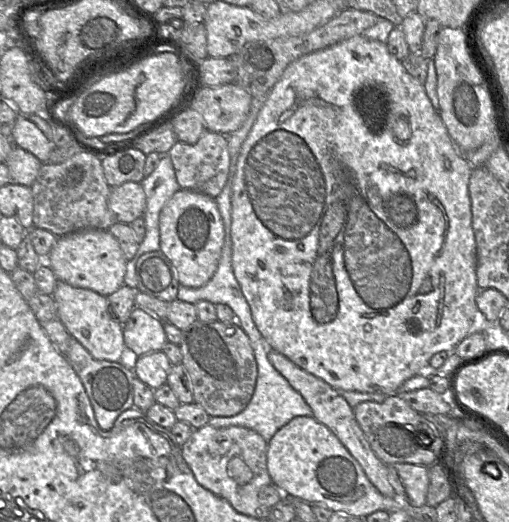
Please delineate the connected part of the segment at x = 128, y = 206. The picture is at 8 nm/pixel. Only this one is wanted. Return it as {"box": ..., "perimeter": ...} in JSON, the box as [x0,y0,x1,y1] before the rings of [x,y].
{"box":[108,181,146,224],"perimeter":[[[127,181],[111,187],[108,197],[109,209],[116,221],[130,224],[138,217],[143,217],[146,208],[146,196],[141,183]]]}

